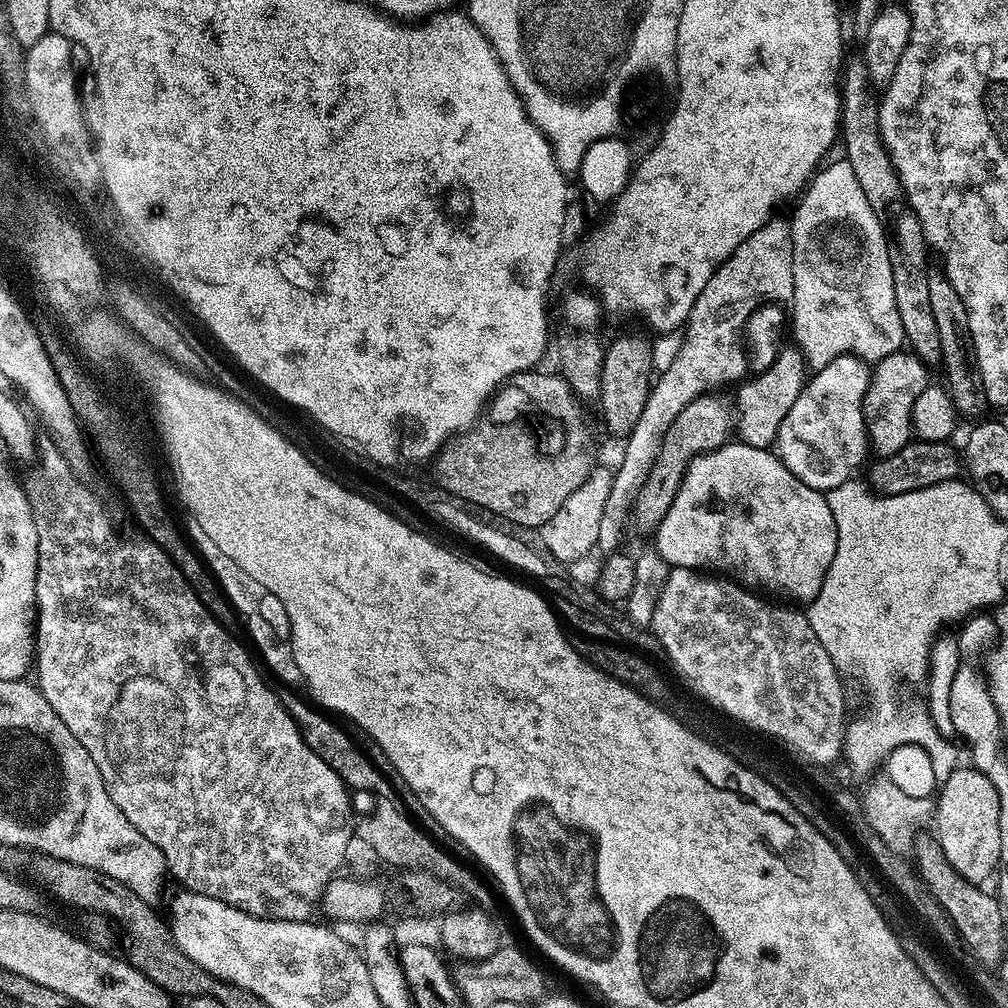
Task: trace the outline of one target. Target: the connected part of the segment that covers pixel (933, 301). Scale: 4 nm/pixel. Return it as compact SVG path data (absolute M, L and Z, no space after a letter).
M929 271L928 281L930 282L930 306L934 310L934 322L938 322L938 339L942 341L942 369L944 368L945 380L943 383L946 385L948 396L961 417L983 417L983 412L989 411L990 405L974 363L972 337L968 335L968 311L964 308L962 298L958 298L958 290L950 286L943 271Z

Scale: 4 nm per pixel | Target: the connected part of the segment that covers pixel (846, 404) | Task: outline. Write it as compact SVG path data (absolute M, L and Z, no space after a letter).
M836 356L825 368L817 368L811 373L804 389L794 398L790 410L778 426L774 451L780 461L790 470L794 478L806 482L819 492L827 493L836 489L842 482L851 479L856 468L863 462L864 455L870 452L870 439L866 431L862 400L869 384L870 368L860 357Z

